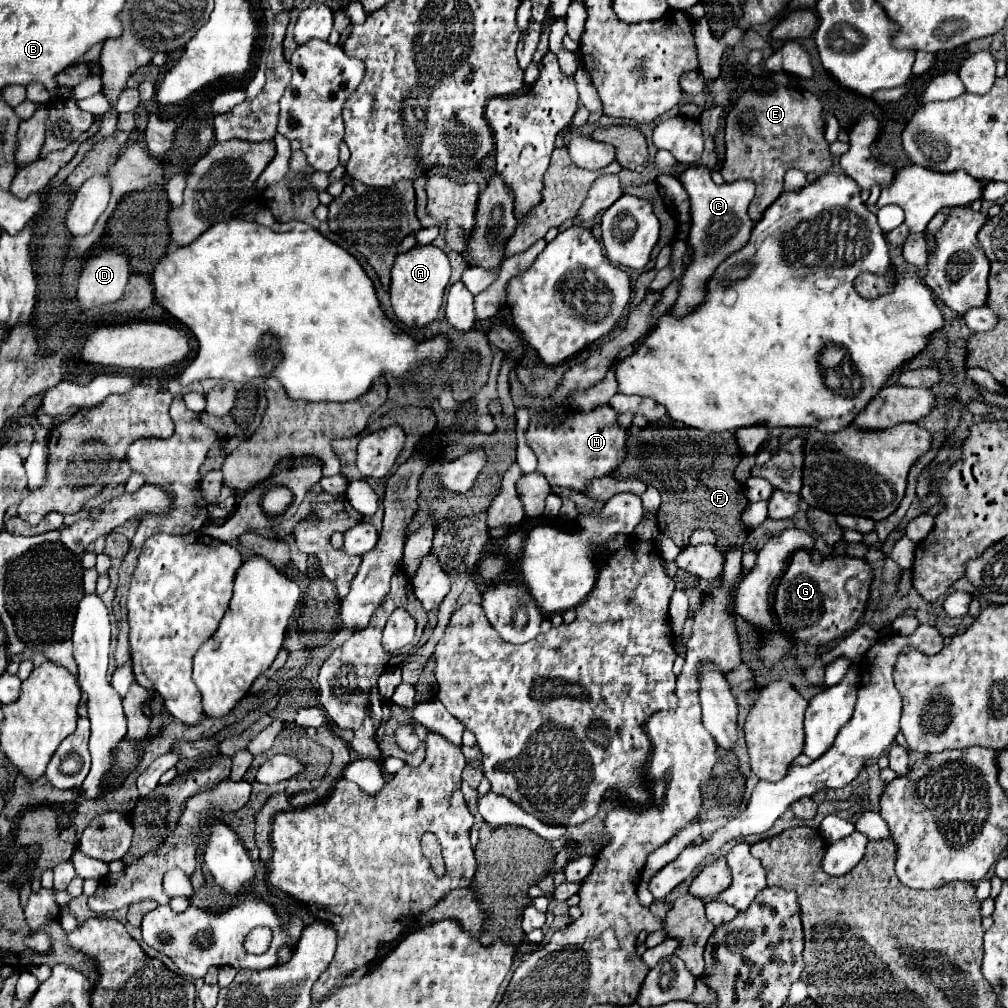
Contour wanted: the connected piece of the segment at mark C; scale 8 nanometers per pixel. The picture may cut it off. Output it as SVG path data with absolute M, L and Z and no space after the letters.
M688 168L684 174L680 174L680 182L686 188L690 196L690 236L688 244L692 248L692 258L690 264L686 266L684 276L680 278L680 294L678 300L672 306L672 316L680 318L686 316L688 312L694 312L700 304L706 300L706 284L712 278L714 270L734 252L744 248L750 240L750 232L754 222L748 216L748 204L754 198L756 186L752 180L742 180L742 184L732 182L732 184L714 184L710 178L708 168Z

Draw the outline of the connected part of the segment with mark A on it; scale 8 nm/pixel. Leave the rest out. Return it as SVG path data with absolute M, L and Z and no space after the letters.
M428 244L416 246L406 254L398 254L392 266L392 280L390 280L390 302L394 316L406 328L424 328L438 318L440 306L444 302L444 290L450 278L450 262L446 252Z

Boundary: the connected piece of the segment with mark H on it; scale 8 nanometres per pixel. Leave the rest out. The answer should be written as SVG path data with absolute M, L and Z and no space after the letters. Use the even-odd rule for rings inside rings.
M596 406L590 412L572 412L564 420L556 414L538 414L528 424L526 442L538 458L538 472L546 476L550 486L572 488L586 492L586 484L594 478L610 476L626 458L626 441L630 436L626 430L618 430L618 412L610 406ZM560 430L560 432L554 432ZM570 466L570 468L566 468ZM592 466L592 468L584 468Z

